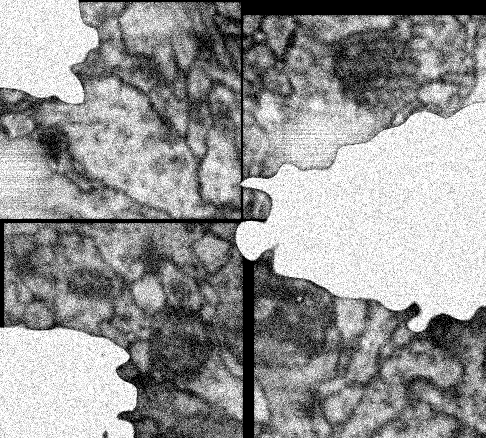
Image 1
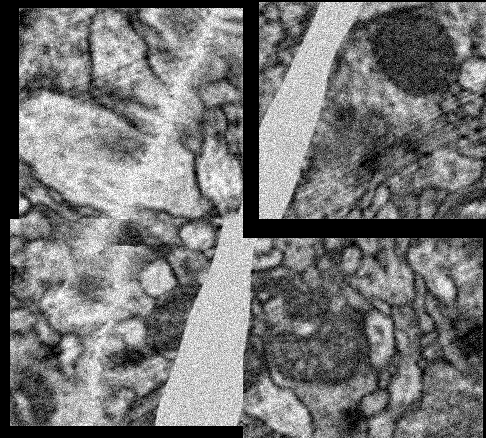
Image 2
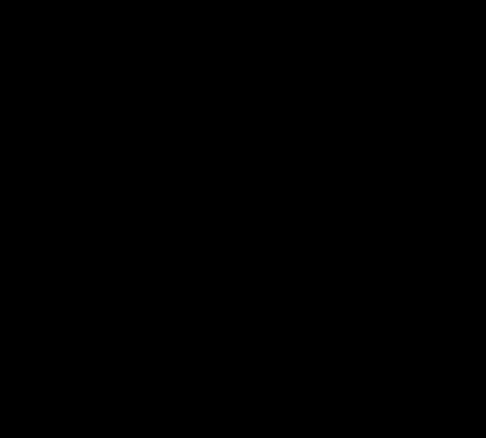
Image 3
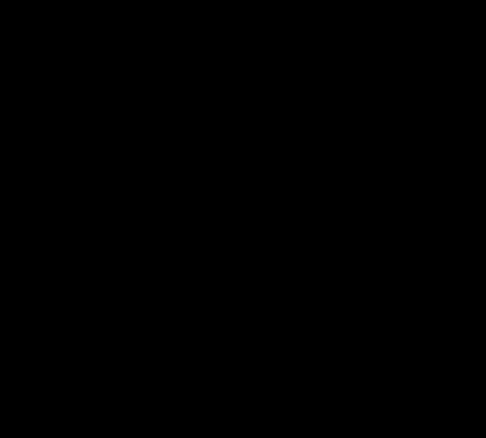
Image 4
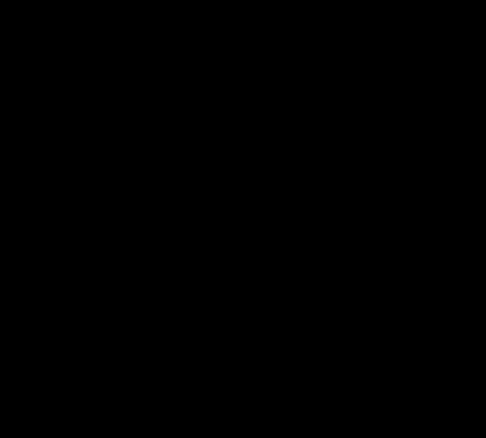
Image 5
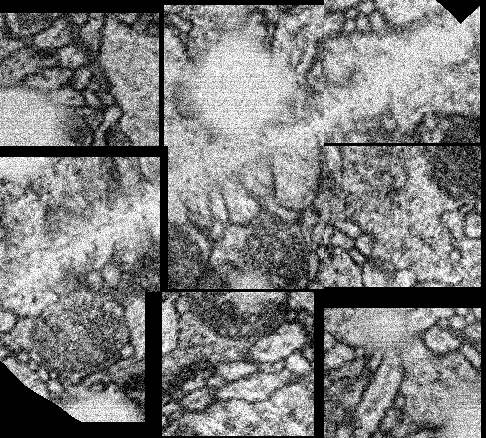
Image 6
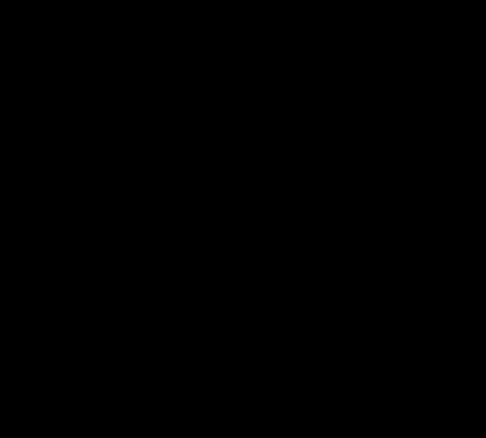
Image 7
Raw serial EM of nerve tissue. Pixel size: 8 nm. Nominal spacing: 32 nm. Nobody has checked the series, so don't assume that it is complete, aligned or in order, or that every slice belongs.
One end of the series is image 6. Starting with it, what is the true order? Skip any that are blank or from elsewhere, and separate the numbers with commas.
6, 2, 1

